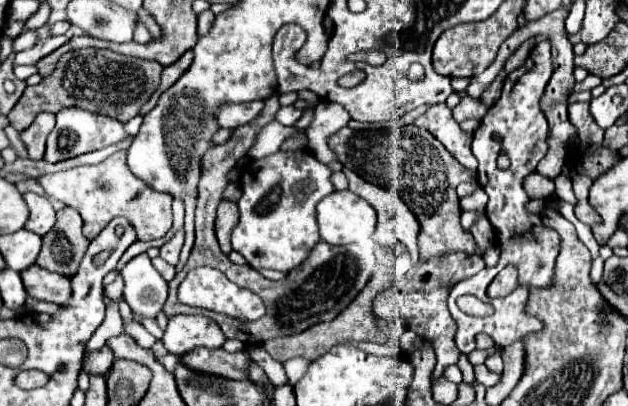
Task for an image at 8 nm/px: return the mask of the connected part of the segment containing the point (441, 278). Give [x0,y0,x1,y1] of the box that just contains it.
[374,245,484,383]

